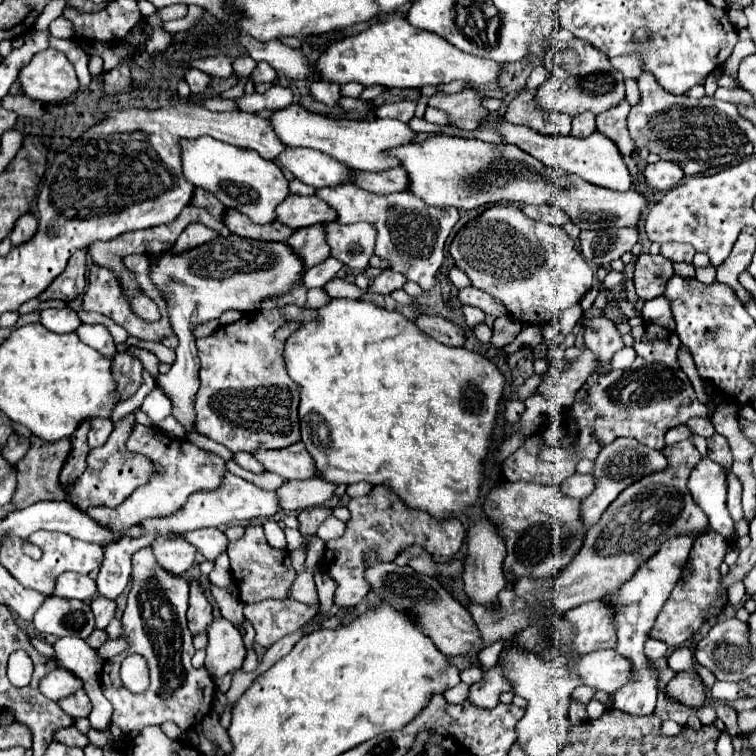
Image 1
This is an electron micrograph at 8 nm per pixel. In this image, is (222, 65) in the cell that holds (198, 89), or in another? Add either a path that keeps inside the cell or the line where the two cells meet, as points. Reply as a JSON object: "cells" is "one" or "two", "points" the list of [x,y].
{"cells":"two","points":[[188,66],[197,68],[198,70],[201,70],[202,72],[209,74],[211,77]]}

